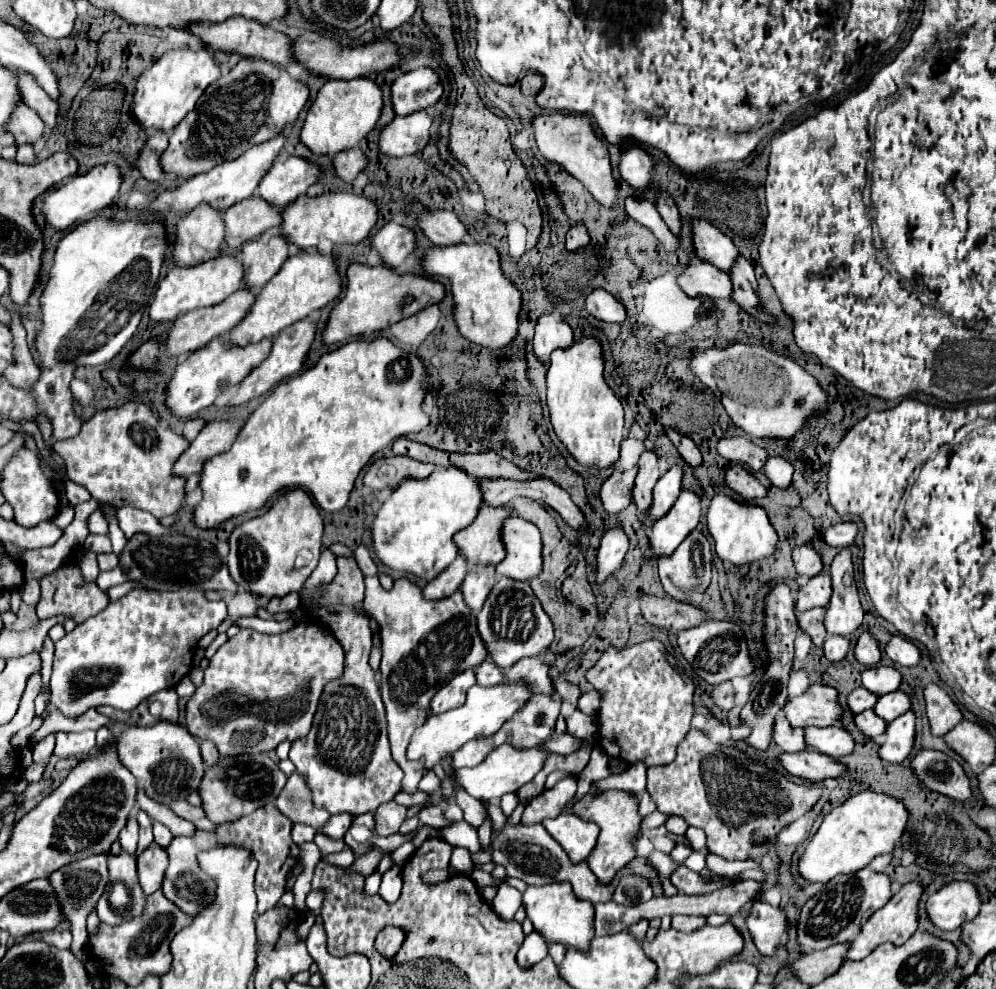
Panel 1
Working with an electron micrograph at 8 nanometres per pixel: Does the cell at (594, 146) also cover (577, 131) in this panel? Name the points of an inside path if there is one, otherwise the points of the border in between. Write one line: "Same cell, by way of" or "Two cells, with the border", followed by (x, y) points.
Same cell, by way of (587, 139)

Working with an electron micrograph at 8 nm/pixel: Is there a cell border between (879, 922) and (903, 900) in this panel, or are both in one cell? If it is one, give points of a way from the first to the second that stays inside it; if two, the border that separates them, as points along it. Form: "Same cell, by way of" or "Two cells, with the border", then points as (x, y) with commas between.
Same cell, by way of (897, 911)

